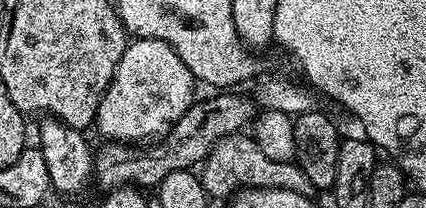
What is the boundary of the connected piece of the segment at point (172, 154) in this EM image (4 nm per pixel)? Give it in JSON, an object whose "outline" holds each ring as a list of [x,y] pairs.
{"outline":[[[221,91],[217,97],[209,97],[206,101],[201,99],[194,100],[193,106],[187,110],[181,118],[175,122],[170,129],[165,132],[164,137],[156,143],[149,143],[144,146],[142,153],[136,153],[136,148],[130,147],[125,143],[105,143],[102,149],[95,153],[95,177],[101,180],[102,190],[108,191],[120,187],[156,187],[159,182],[171,175],[171,171],[183,171],[184,169],[193,169],[204,162],[205,156],[213,150],[215,143],[224,137],[231,137],[242,132],[241,129],[250,124],[255,116],[255,102],[252,96],[237,93],[241,91]]]}

